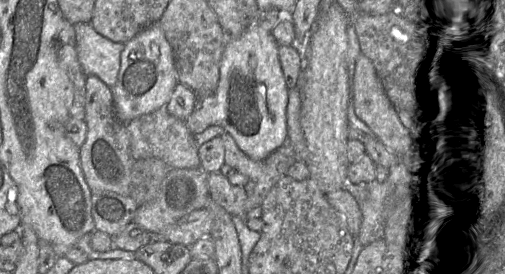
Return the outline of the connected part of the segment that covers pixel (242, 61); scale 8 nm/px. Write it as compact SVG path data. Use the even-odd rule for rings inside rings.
M261 18L251 23L240 37L228 38L219 65L220 75L215 93L200 100L197 97L197 107L184 121L193 136L210 126L221 126L235 139L238 147L254 160L267 158L287 141L286 110L289 89L280 65L278 48L272 32L262 26Z

